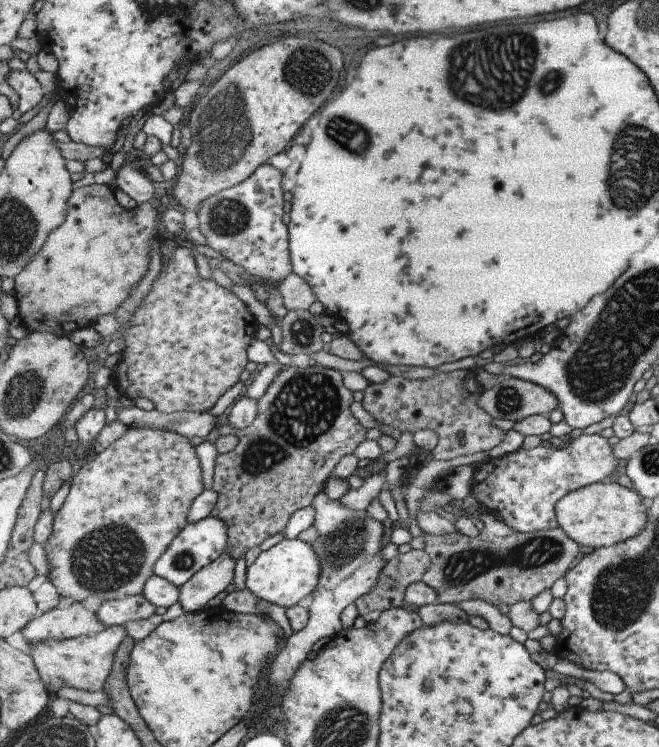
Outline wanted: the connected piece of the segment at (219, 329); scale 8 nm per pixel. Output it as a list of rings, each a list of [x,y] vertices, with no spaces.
[[[177,247],[166,268],[164,269],[162,267],[159,278],[153,285],[151,294],[149,294],[145,302],[141,305],[141,308],[133,315],[130,326],[125,334],[123,334],[123,340],[125,340],[125,355],[117,366],[114,367],[115,372],[112,372],[110,380],[118,384],[117,388],[122,392],[123,396],[133,399],[137,398],[137,396],[144,396],[153,402],[155,408],[167,414],[182,413],[183,411],[207,412],[219,402],[219,398],[221,398],[229,388],[233,388],[233,386],[243,378],[243,375],[246,374],[245,366],[247,366],[250,361],[248,359],[248,348],[253,342],[253,339],[255,339],[255,334],[257,334],[257,325],[257,318],[249,312],[247,306],[245,306],[233,292],[226,290],[223,286],[219,286],[212,278],[201,278],[201,274],[199,274],[199,270],[197,270],[197,264],[195,264],[194,255],[191,254],[189,249]]]

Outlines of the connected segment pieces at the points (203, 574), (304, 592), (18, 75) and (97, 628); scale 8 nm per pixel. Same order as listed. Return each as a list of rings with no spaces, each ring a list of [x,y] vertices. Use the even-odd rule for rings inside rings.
[[[225,551],[215,562],[202,568],[188,583],[180,587],[179,602],[183,605],[186,612],[199,612],[201,609],[206,608],[205,604],[207,604],[209,600],[213,600],[219,592],[225,592],[225,590],[231,586],[233,576],[235,576],[235,561],[236,558],[230,555],[229,551]]]
[[[285,539],[263,551],[246,569],[246,588],[258,599],[283,606],[286,609],[311,598],[320,583],[322,566],[311,543],[299,539]]]
[[[12,71],[10,73],[6,85],[13,88],[20,98],[18,100],[20,112],[29,112],[29,110],[37,108],[43,102],[46,93],[46,90],[41,88],[39,80],[28,71]]]
[[[79,601],[68,608],[54,608],[40,614],[23,630],[27,644],[45,639],[74,639],[83,635],[96,635],[109,628],[98,612],[87,610]]]

